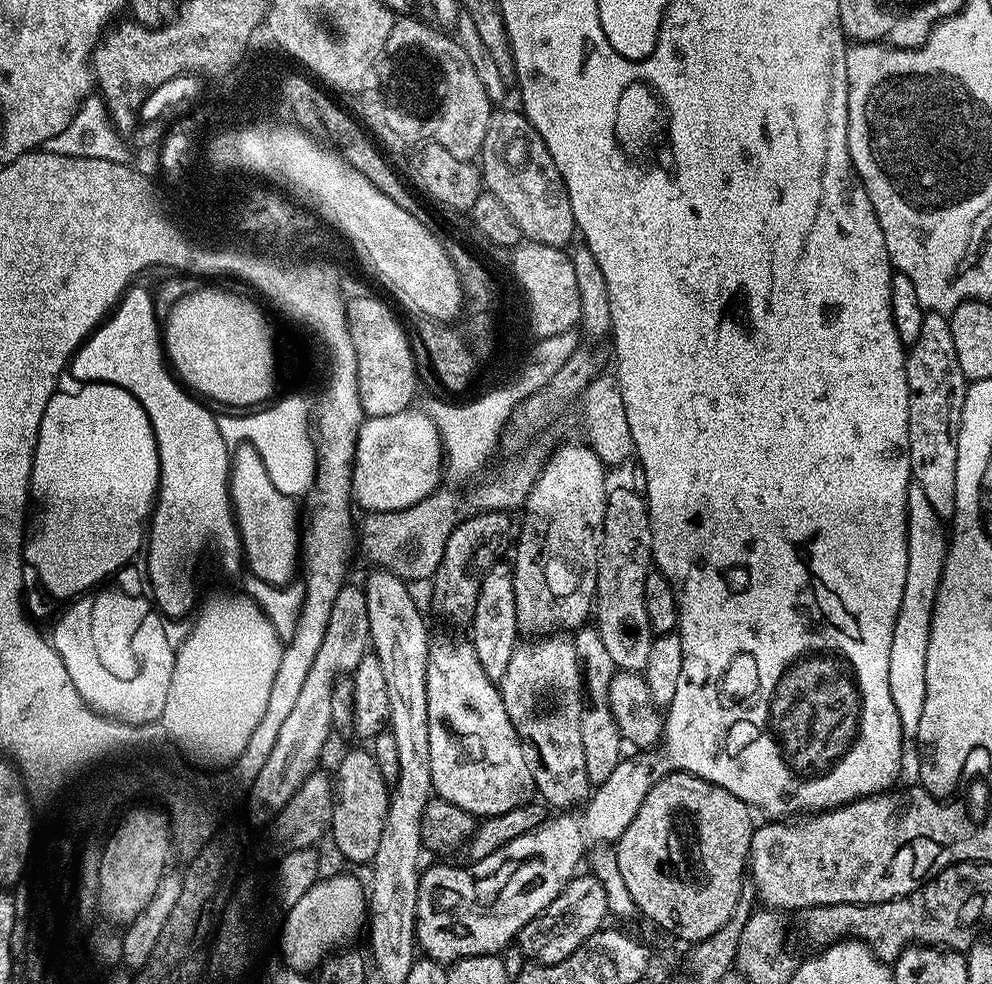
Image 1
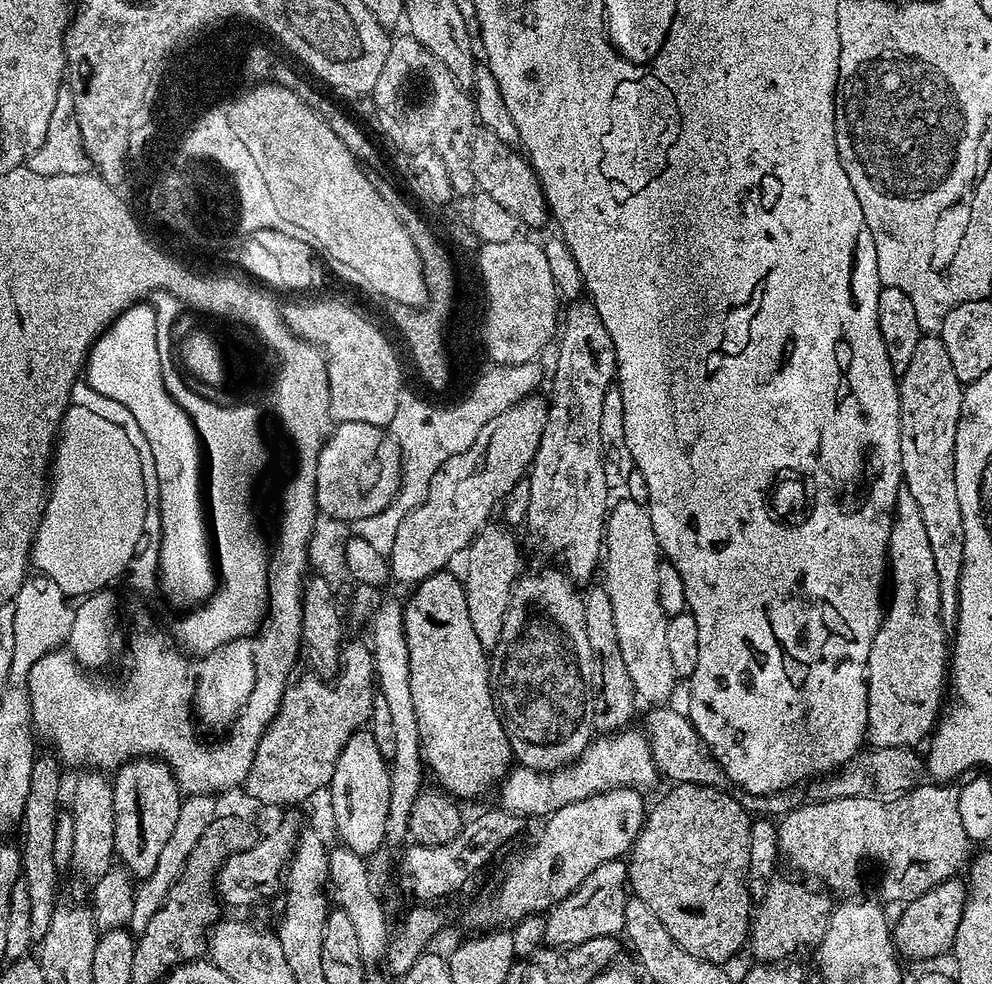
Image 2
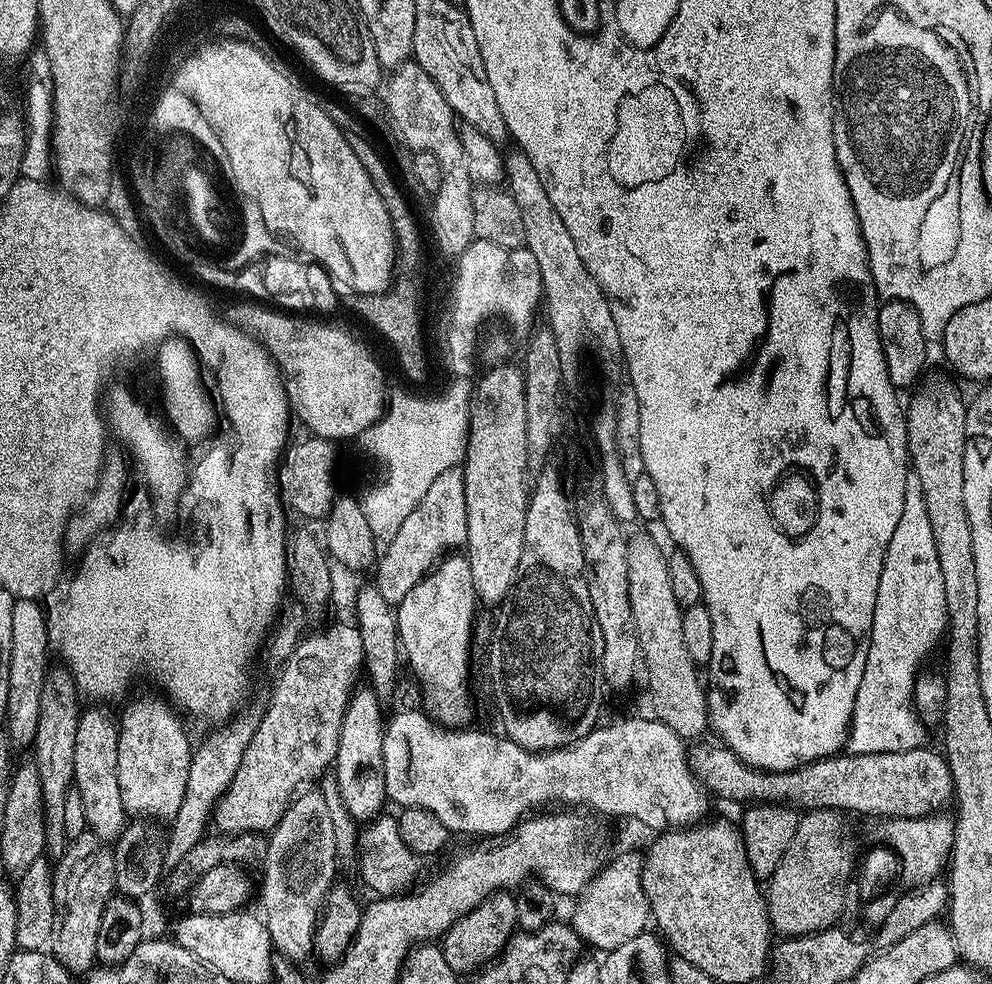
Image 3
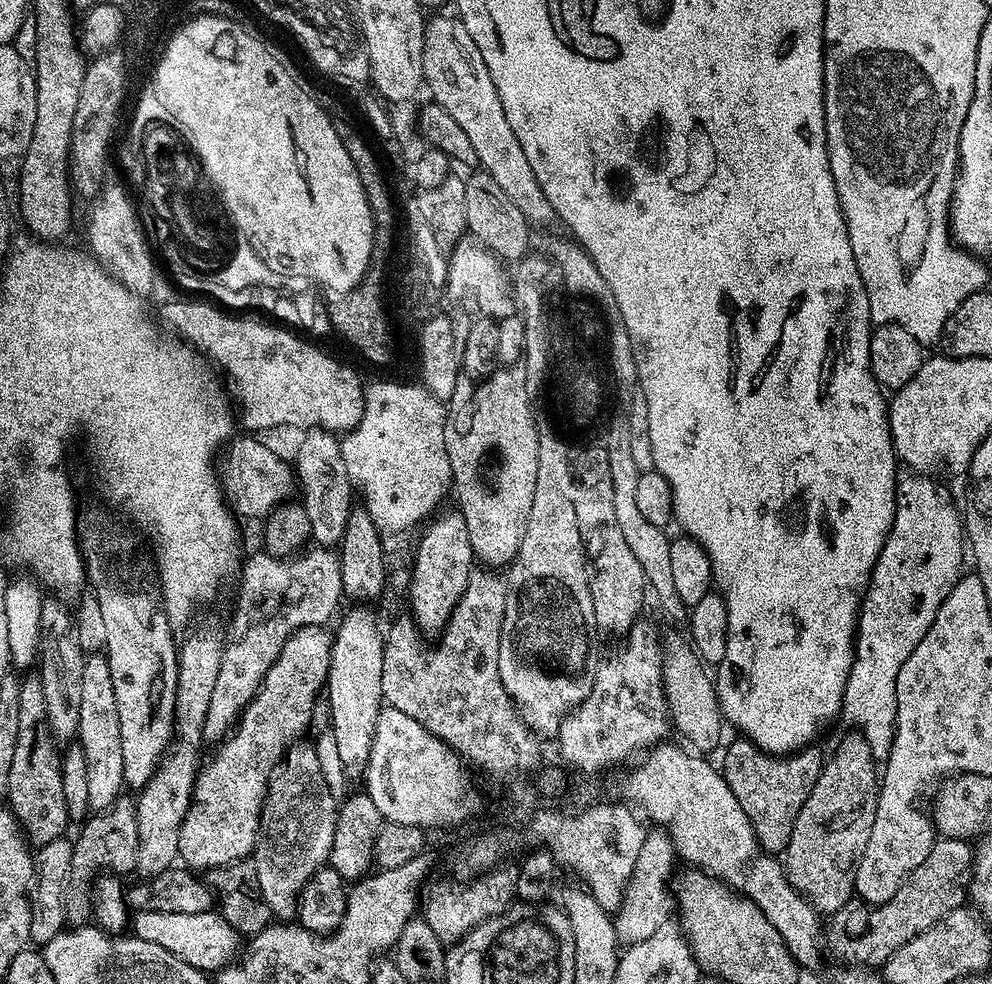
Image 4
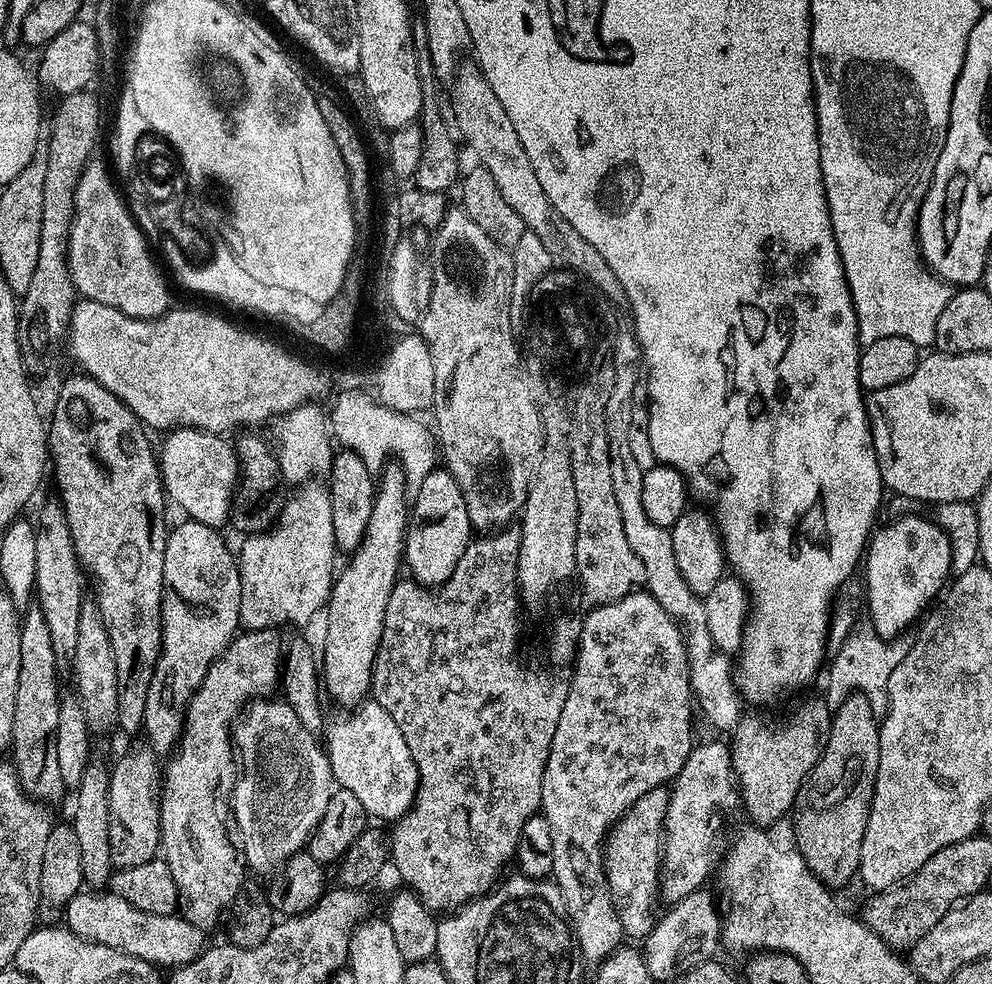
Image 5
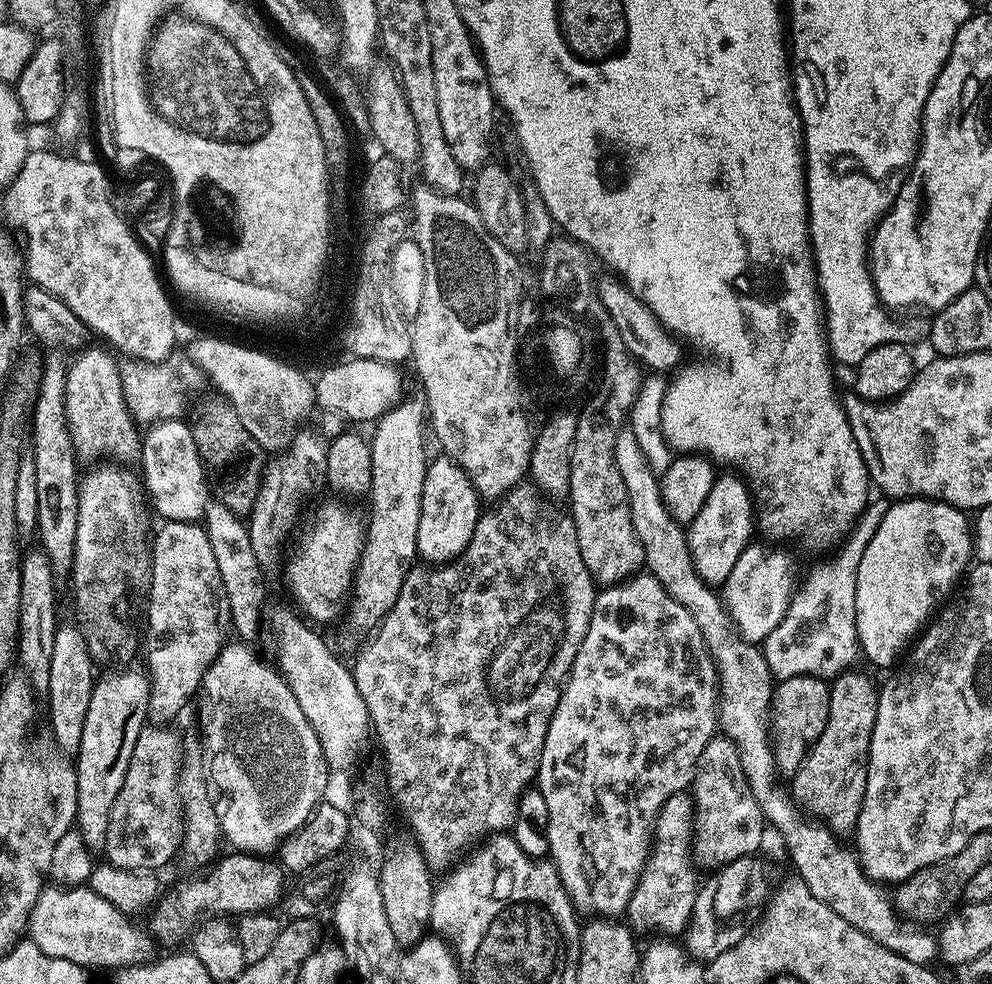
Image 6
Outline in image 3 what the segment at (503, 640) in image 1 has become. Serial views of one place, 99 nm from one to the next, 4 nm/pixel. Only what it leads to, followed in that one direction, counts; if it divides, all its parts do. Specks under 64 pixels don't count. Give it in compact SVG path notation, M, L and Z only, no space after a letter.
M512 362L493 367L475 389L462 471L468 519L466 555L481 605L502 604L510 591L526 538L530 481L526 472L526 398L524 373Z

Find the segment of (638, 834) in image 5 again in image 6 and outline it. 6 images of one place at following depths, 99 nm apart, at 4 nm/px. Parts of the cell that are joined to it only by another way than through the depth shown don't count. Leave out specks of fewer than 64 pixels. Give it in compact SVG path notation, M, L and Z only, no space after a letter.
M687 791L675 792L656 816L654 839L650 844L644 871L636 881L636 889L632 891L628 902L626 920L633 929L656 931L656 934L676 938L687 928L698 891L697 865L692 855L693 835L694 801Z

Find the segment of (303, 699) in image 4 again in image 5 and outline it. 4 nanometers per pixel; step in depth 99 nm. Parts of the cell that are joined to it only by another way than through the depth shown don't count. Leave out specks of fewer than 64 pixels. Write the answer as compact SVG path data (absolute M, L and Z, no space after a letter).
M268 630L241 631L229 644L228 649L213 662L202 686L188 703L188 711L184 713L184 734L180 737L178 750L173 751L167 761L168 772L166 768L160 796L160 852L168 863L170 874L184 903L184 919L205 930L211 930L219 920L221 923L226 909L242 891L242 885L245 883L245 865L238 855L234 840L232 845L232 840L228 837L230 804L227 799L216 800L216 788L222 787L224 779L228 775L231 777L234 772L234 721L253 698L267 697L275 693L272 692L275 688L277 691L278 681L282 676L282 644L280 648L279 642L272 640L270 633Z

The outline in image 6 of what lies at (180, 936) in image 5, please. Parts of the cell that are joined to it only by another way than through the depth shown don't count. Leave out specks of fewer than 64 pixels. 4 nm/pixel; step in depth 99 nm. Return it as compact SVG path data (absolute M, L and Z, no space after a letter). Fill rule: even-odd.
M87 886L45 887L32 907L26 927L27 935L39 948L75 964L116 964L131 966L153 959L152 940L147 927L139 928L129 913L114 902L102 898ZM148 931L148 932L147 932Z

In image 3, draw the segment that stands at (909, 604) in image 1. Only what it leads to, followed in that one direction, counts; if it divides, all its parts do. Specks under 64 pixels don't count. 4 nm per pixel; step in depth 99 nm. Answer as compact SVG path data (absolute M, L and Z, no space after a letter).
M909 474L906 478L906 494L902 494L902 515L898 517L898 526L894 526L890 546L886 546L882 574L878 578L878 594L874 602L872 628L868 632L866 666L862 670L862 682L858 682L858 690L854 698L852 725L848 727L847 754L905 752L911 748L919 748L925 743L924 728L920 725L921 717L914 711L916 677L921 671L920 659L935 646L939 636L941 639L947 622L942 569L938 566L938 550L934 547L930 518L926 518L926 502L922 498L922 486L918 486L916 476Z

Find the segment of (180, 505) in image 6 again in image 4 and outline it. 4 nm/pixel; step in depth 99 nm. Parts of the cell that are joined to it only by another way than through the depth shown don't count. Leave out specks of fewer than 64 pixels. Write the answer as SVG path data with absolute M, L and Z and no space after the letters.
M237 435L227 445L229 448L224 456L224 465L221 466L220 472L218 468L218 480L237 517L264 518L280 504L293 499L292 491L294 493L297 491L298 481L294 475L293 465L289 461L287 464L278 453L271 452L260 438L243 435Z

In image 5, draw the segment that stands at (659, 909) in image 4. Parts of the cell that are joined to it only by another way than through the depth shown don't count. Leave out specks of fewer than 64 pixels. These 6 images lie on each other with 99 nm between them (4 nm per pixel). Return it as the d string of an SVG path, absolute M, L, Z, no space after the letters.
M708 740L705 744L697 743L691 754L686 758L682 770L677 774L670 788L668 809L664 819L664 831L666 839L662 844L662 859L660 862L660 887L659 895L668 899L669 905L677 904L686 894L697 892L709 882L708 875L713 872L718 864L718 852L716 847L720 844L720 812L728 812L732 807L737 807L738 792L734 787L732 774L732 749L727 743L720 740Z

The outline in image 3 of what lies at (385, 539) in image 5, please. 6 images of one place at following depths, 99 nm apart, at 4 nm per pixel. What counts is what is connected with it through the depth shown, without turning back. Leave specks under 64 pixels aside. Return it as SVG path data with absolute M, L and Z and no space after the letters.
M357 687L348 700L348 709L342 718L342 728L338 734L338 754L334 765L334 771L338 778L338 794L342 794L342 802L346 804L346 810L350 810L353 820L357 822L375 820L377 816L381 815L383 808L380 807L386 804L384 767L382 766L382 742L384 741L386 716L380 713L380 708L382 708L382 702L377 699L371 687Z

